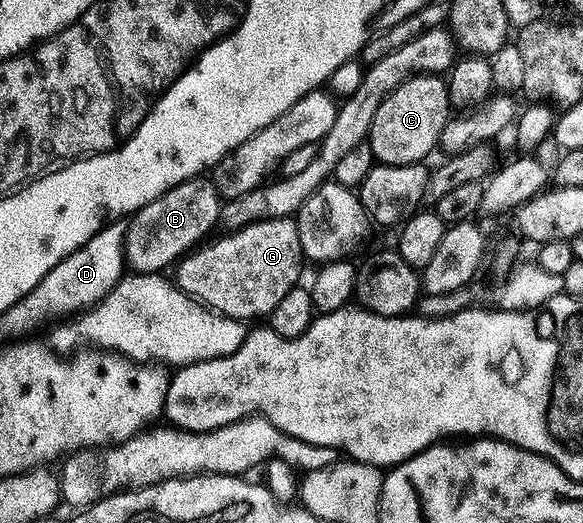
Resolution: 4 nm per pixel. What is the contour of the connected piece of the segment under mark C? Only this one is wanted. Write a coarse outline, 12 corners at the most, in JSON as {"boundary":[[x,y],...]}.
{"boundary":[[415,75],[372,119],[375,162],[425,162],[452,104],[447,82]]}

